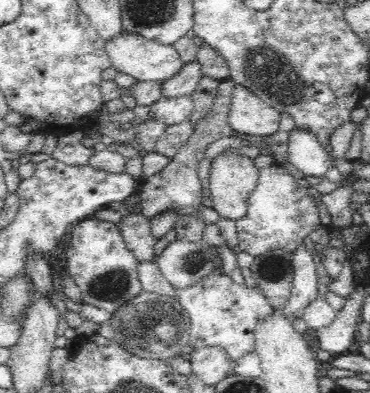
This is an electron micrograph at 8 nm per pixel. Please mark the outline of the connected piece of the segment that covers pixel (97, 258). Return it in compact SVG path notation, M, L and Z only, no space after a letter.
M87 218L71 227L66 248L68 274L81 290L81 300L112 313L143 291L137 272L139 262L127 248L117 224Z

